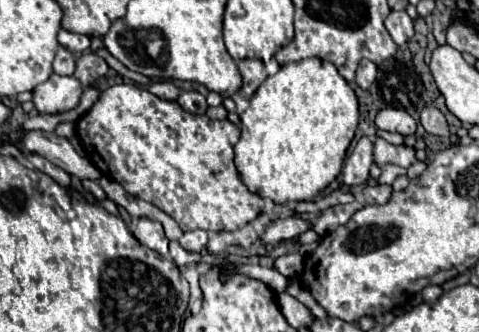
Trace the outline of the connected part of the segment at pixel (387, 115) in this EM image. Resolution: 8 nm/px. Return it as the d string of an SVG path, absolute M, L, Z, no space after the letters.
M382 109L376 115L376 127L390 131L390 133L400 133L404 137L416 133L416 121L412 115L408 115L402 109Z

